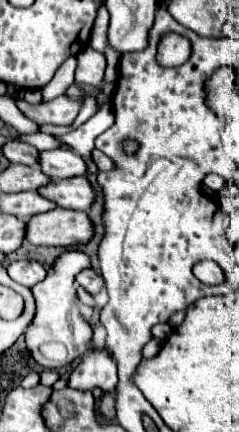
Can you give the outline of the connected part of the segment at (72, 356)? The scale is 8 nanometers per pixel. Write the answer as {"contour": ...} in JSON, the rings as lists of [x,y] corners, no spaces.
{"contour":[[[63,253],[57,265],[53,267],[53,271],[31,289],[37,301],[37,313],[31,325],[27,327],[25,341],[33,359],[47,369],[65,367],[67,363],[75,361],[79,355],[87,353],[87,349],[91,349],[93,331],[73,303],[73,299],[77,299],[75,275],[87,267],[91,267],[91,259],[85,253]]]}

